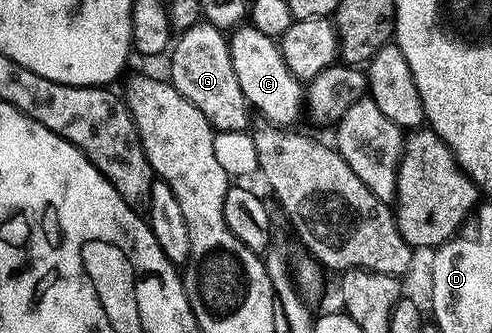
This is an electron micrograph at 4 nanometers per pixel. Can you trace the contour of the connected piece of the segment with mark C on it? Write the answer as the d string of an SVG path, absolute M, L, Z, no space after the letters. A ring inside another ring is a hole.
M249 23L234 30L229 37L233 71L237 71L237 83L245 91L245 99L256 114L261 113L266 122L280 127L291 127L305 113L305 85L289 69L283 58L280 42L269 35L261 35Z

